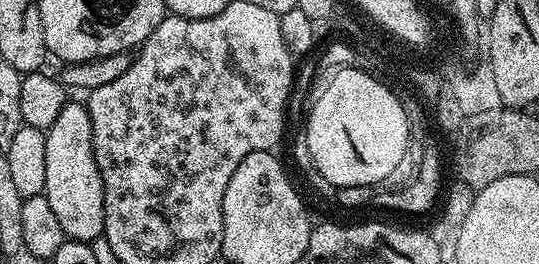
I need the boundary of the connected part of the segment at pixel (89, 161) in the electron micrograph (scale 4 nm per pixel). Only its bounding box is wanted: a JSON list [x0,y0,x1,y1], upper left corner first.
[44,102,103,242]

